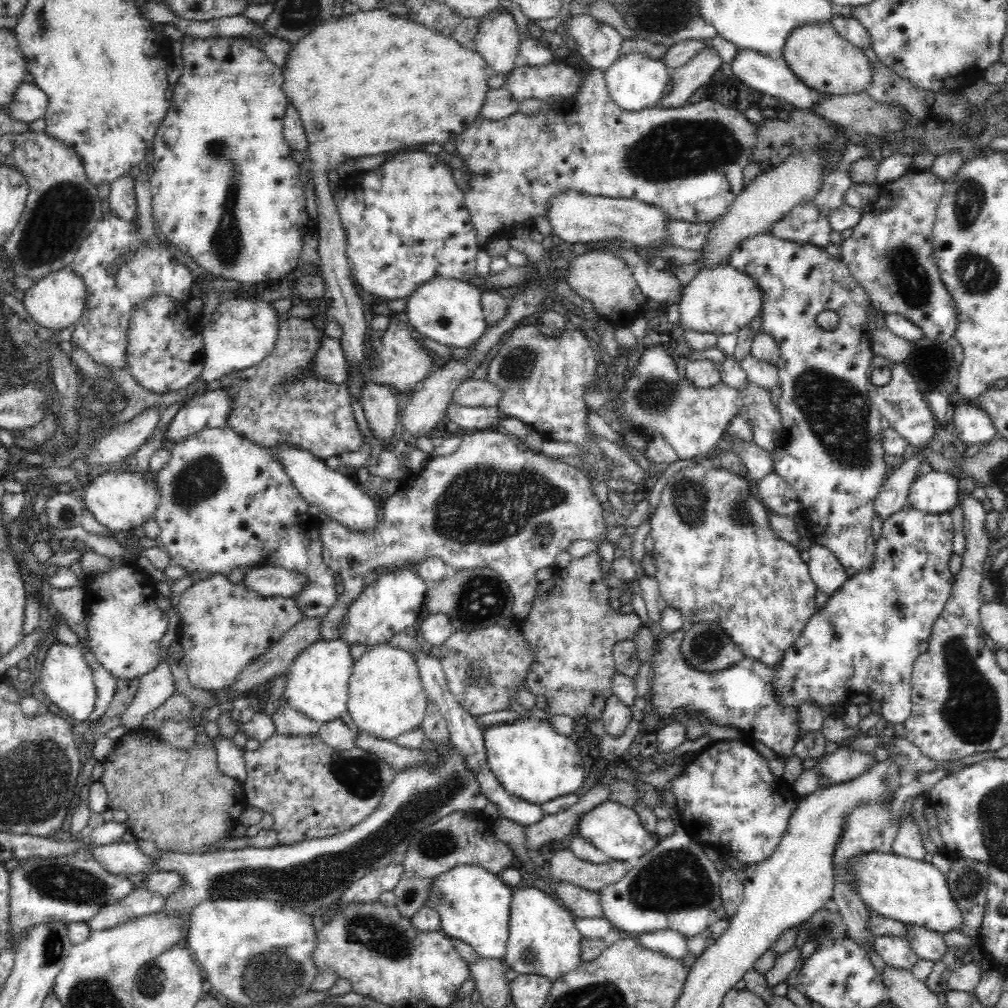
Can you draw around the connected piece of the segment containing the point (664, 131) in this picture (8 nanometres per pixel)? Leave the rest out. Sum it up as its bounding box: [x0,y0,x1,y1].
[454,68,758,248]

